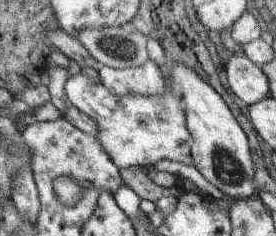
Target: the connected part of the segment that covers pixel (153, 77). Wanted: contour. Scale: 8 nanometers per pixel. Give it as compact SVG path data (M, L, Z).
M152 60L140 67L120 69L101 66L98 71L102 85L118 97L126 97L129 93L150 97L162 95L165 90L162 71Z

